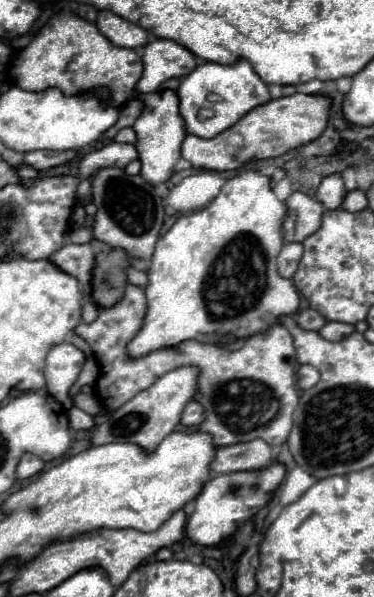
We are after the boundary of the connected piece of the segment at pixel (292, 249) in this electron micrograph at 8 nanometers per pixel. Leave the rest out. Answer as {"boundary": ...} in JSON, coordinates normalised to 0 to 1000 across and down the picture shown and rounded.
{"boundary":[[[762,407],[746,430],[741,430],[741,447],[746,447],[746,461],[751,464],[783,464],[783,457],[794,454],[794,444],[805,437],[810,427],[810,410],[805,407]]]}

